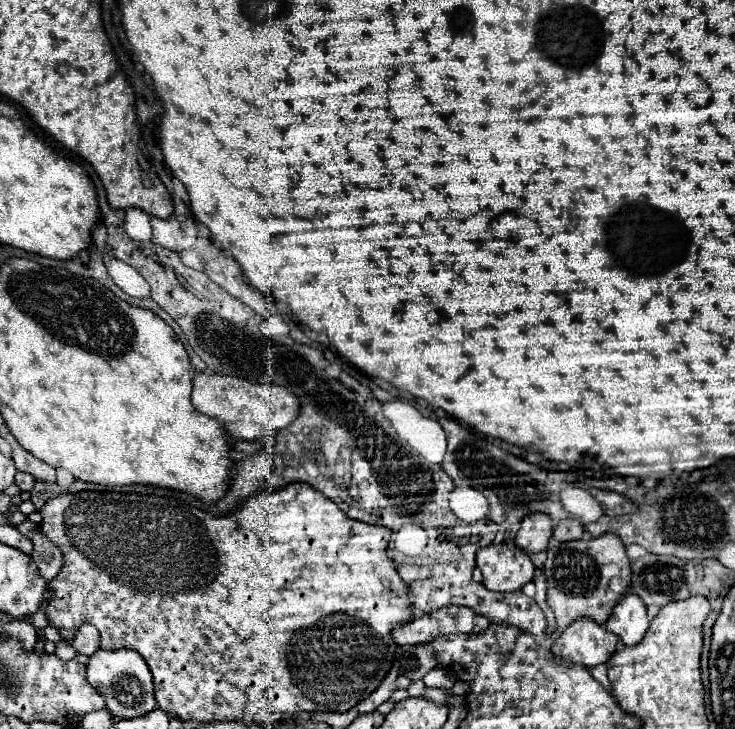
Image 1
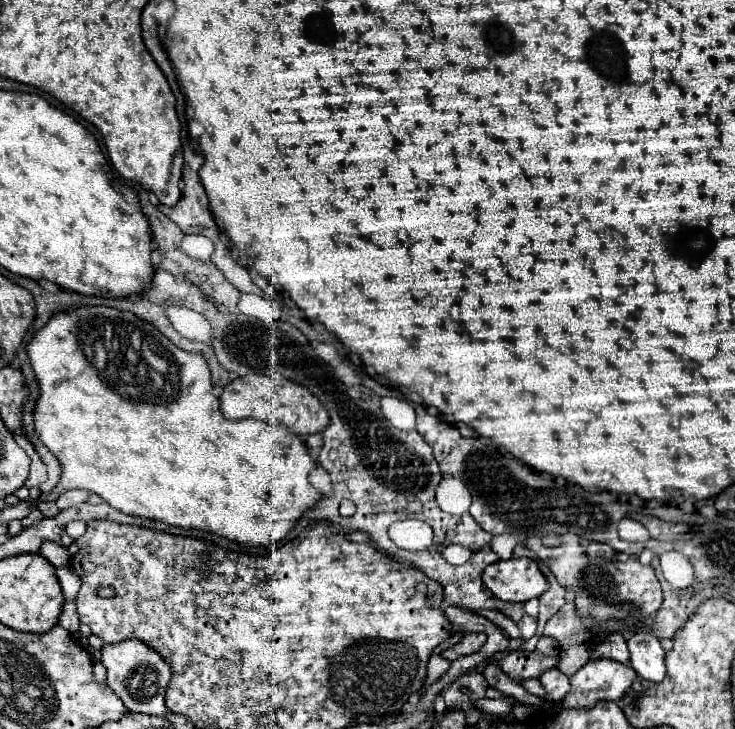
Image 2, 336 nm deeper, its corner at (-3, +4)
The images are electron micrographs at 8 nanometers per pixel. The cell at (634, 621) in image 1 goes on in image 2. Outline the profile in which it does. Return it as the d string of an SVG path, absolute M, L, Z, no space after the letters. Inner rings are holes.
M635 632L627 638L631 668L645 680L661 682L665 678L665 650L659 644L659 638L653 632Z

